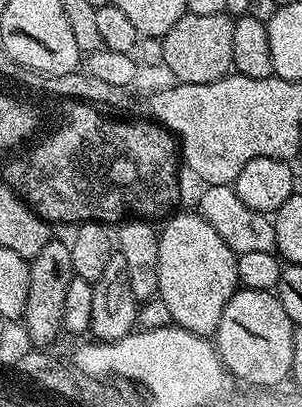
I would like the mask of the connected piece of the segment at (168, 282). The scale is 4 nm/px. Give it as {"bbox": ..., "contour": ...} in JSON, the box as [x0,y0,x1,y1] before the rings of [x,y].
{"bbox":[158,211,238,338],"contour":[[[176,211],[164,222],[164,230],[159,230],[158,243],[158,300],[166,303],[172,316],[172,324],[181,329],[196,333],[199,337],[211,338],[218,327],[218,319],[222,319],[222,311],[226,311],[226,303],[236,294],[238,282],[236,280],[236,258],[238,254],[226,242],[222,235],[206,223],[199,212],[180,213]]]}

